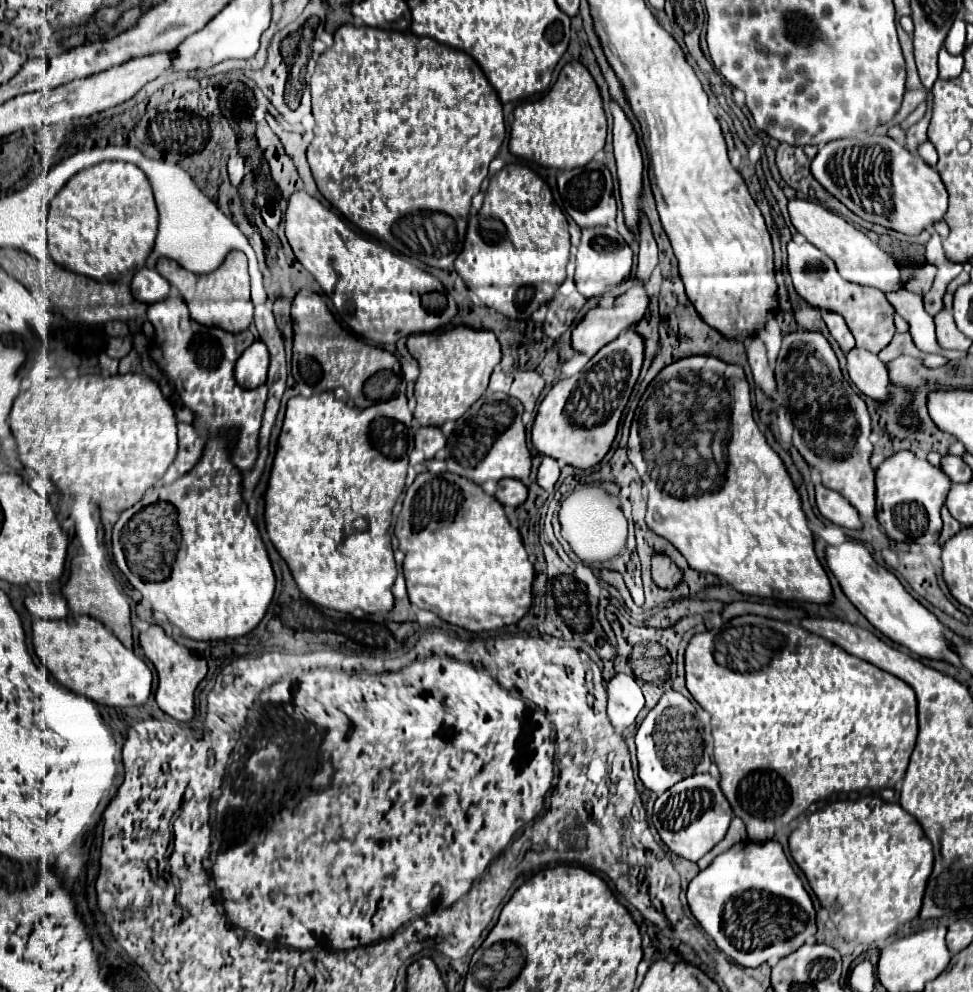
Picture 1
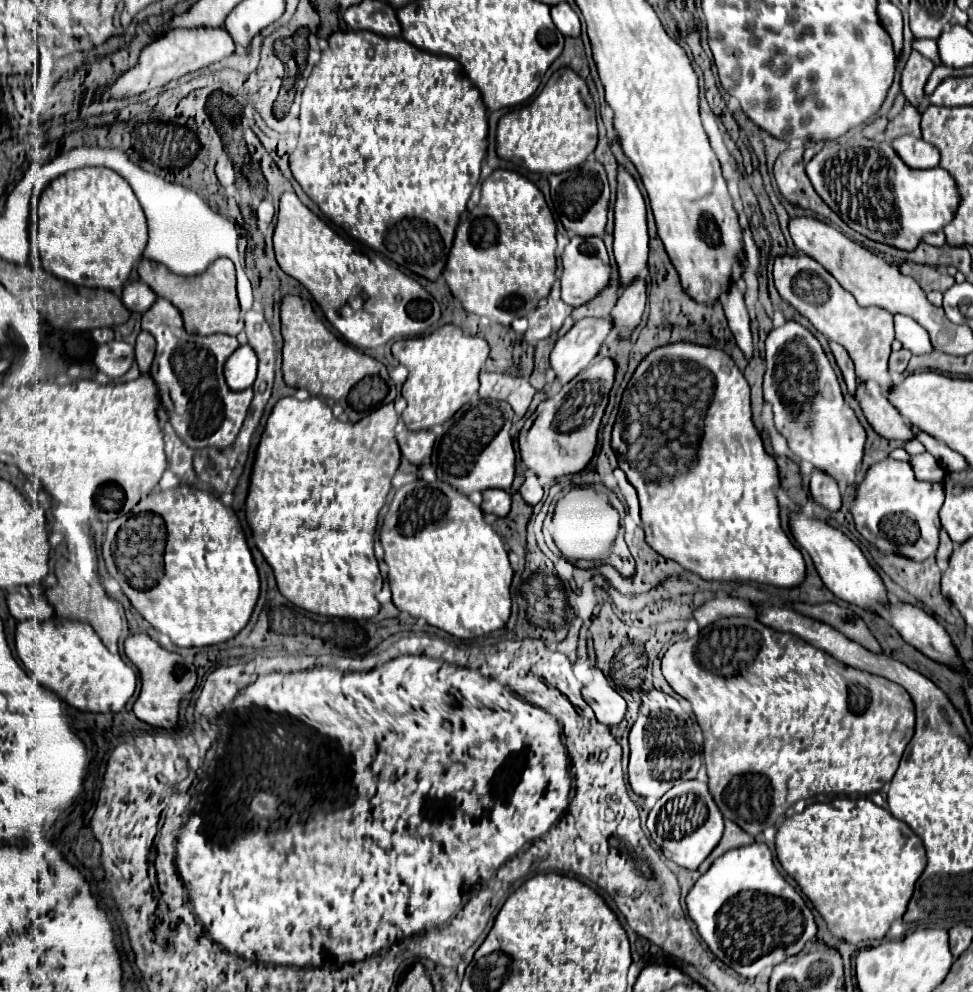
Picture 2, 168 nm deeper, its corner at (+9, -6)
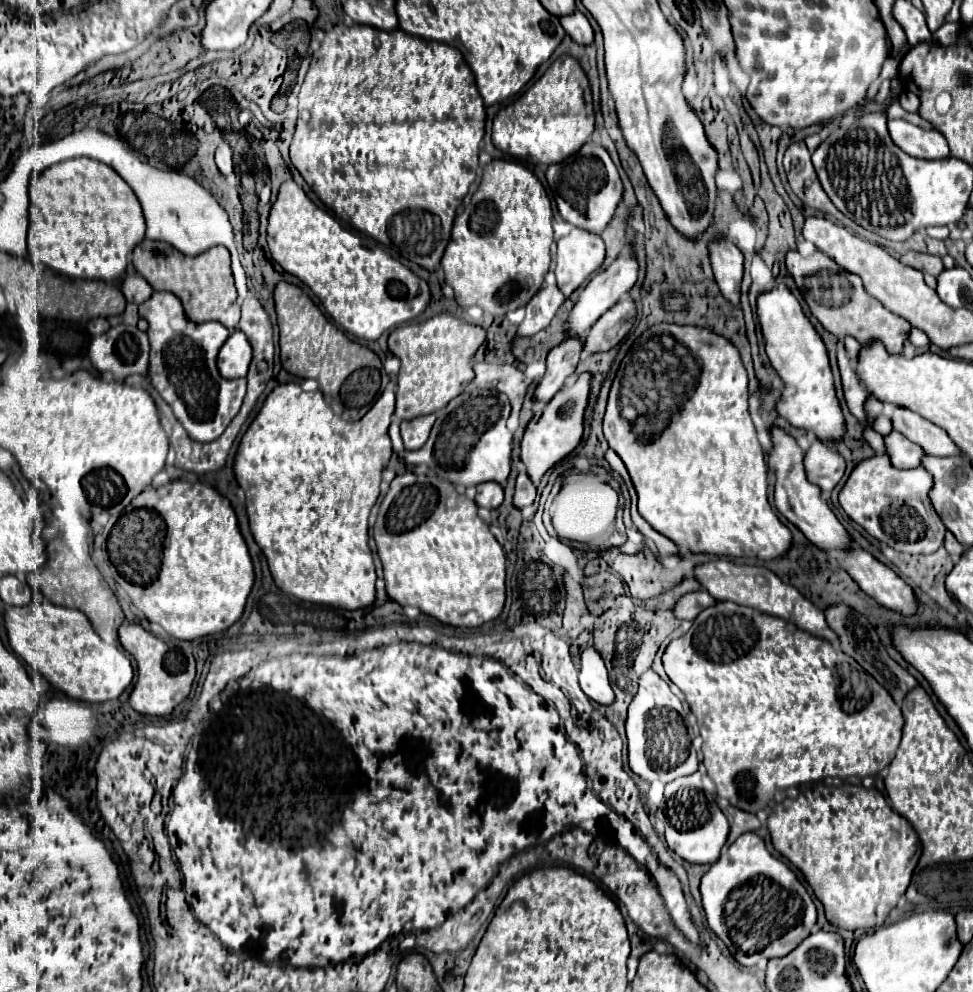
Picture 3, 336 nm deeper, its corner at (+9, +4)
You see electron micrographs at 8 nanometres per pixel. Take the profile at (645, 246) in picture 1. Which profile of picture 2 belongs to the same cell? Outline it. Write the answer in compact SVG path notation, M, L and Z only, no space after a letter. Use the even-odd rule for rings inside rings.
M638 278L622 290L610 314L614 320L614 326L620 328L620 336L624 338L630 336L630 332L638 326L644 312L644 304L646 304L646 282L644 278Z

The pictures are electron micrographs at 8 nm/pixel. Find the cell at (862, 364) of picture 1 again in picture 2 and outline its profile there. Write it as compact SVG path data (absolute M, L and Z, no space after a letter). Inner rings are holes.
M874 380L858 384L854 398L858 400L866 420L872 428L888 440L912 440L910 424L900 416L900 412L890 404L888 396L882 394L882 388Z

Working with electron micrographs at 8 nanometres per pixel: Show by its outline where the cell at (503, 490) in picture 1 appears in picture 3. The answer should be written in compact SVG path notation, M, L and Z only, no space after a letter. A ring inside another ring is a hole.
M488 482L488 484L480 484L480 486L476 486L476 504L480 506L480 508L488 508L488 510L492 510L492 508L498 508L500 504L502 504L502 500L504 500L504 490L502 490L502 486L500 484L496 484L496 482Z

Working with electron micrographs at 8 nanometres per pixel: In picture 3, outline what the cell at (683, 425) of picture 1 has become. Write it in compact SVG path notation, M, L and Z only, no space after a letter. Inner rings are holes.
M656 324L650 326L646 332L642 332L634 344L630 346L626 358L620 362L620 368L612 380L612 388L608 394L606 414L604 414L604 436L610 444L610 448L622 458L626 464L634 488L638 492L638 512L644 520L648 520L654 530L670 538L680 548L690 548L692 552L708 552L718 556L750 556L760 560L774 560L782 556L792 542L790 530L778 520L778 516L772 512L768 504L768 466L764 460L764 450L756 438L756 430L748 412L748 376L746 368L742 366L740 354L734 348L732 342L728 342L724 336L718 336L706 328L698 326L680 326L680 324Z

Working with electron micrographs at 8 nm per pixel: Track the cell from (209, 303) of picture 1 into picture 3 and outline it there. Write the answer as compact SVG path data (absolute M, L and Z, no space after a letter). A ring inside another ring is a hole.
M142 240L132 252L132 264L138 274L152 284L154 290L166 290L180 298L192 322L220 322L234 330L240 320L240 306L236 302L236 288L230 270L230 252L224 246L214 246L198 256L186 256L168 242Z

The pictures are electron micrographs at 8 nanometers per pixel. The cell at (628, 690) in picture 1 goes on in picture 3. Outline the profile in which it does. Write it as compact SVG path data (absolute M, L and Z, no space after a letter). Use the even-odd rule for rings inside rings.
M586 648L582 652L580 688L590 700L594 700L598 704L612 704L614 702L614 690L608 680L608 670L604 666L602 656L594 648Z

